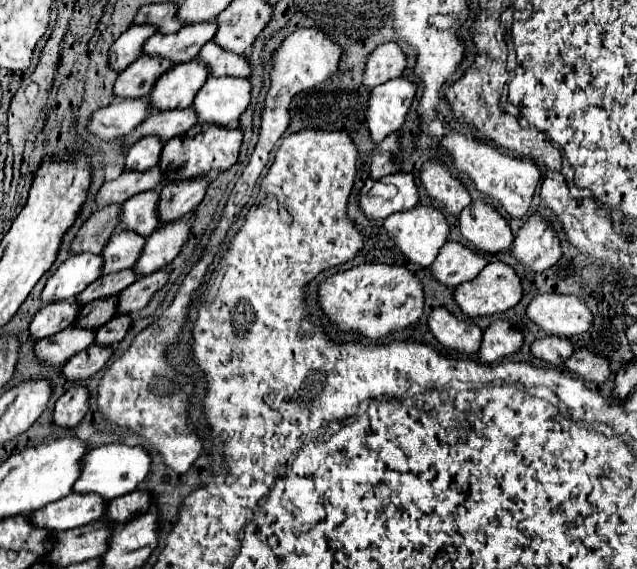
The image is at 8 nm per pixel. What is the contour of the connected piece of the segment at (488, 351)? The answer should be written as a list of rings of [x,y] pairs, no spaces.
[[[495,321],[485,333],[479,347],[481,363],[495,363],[523,345],[523,335],[511,327],[509,321]]]

